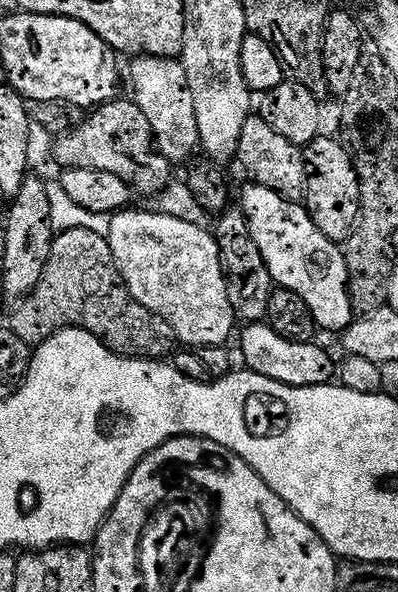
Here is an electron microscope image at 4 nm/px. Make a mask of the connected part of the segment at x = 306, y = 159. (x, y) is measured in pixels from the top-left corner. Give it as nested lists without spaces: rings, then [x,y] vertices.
[[[320,135],[308,145],[302,146],[303,164],[307,166],[308,172],[305,182],[305,204],[308,215],[311,216],[313,223],[321,231],[321,235],[325,235],[330,241],[343,243],[353,231],[355,220],[359,217],[357,171],[354,170],[352,156],[347,146],[343,144],[342,140],[335,137],[334,139]]]

